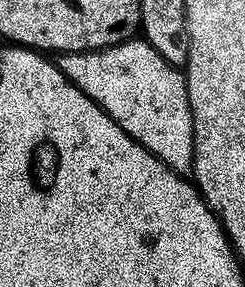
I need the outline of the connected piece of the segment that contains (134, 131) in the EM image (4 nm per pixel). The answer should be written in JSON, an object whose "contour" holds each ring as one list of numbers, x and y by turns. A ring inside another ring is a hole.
{"contour":[[131,38,111,48,97,48,95,52,63,52,56,60,58,69,92,98,96,106,106,111,134,140,138,140,156,158,160,158,174,172,189,173,194,167,194,123,188,102,186,77,175,65,169,64,144,38]]}

